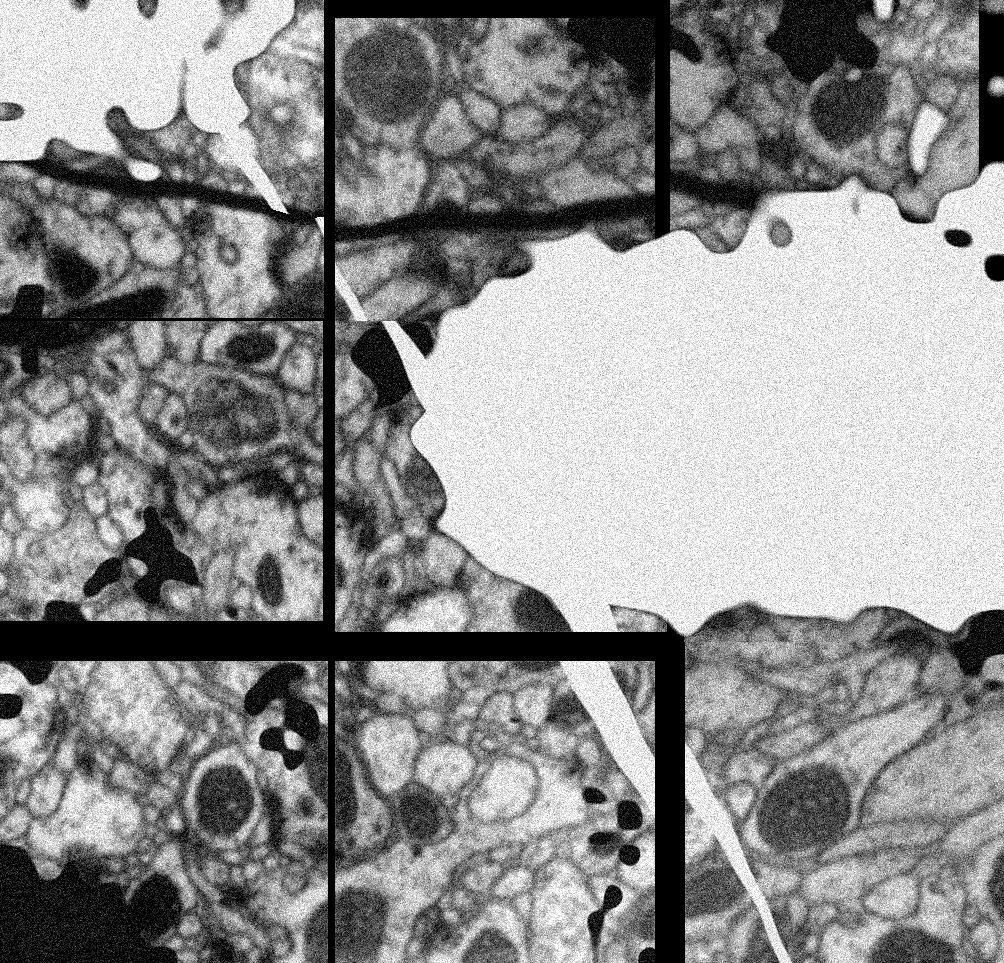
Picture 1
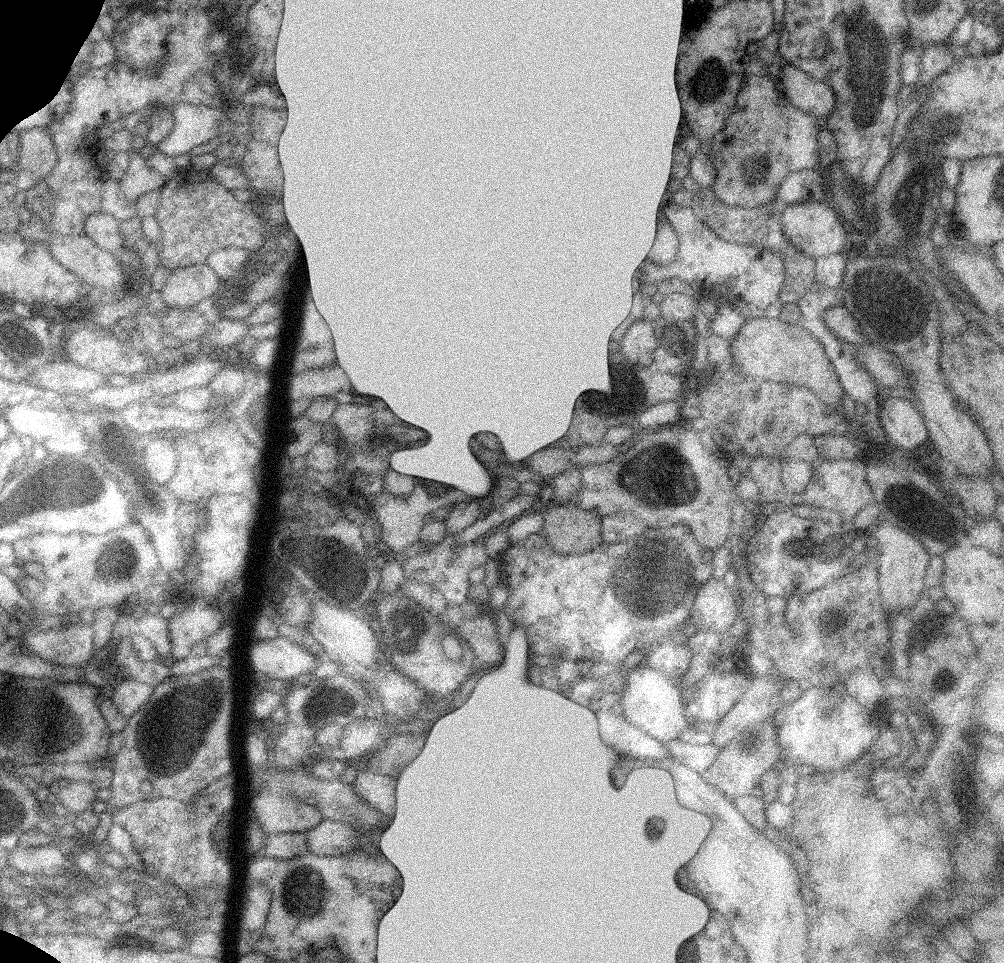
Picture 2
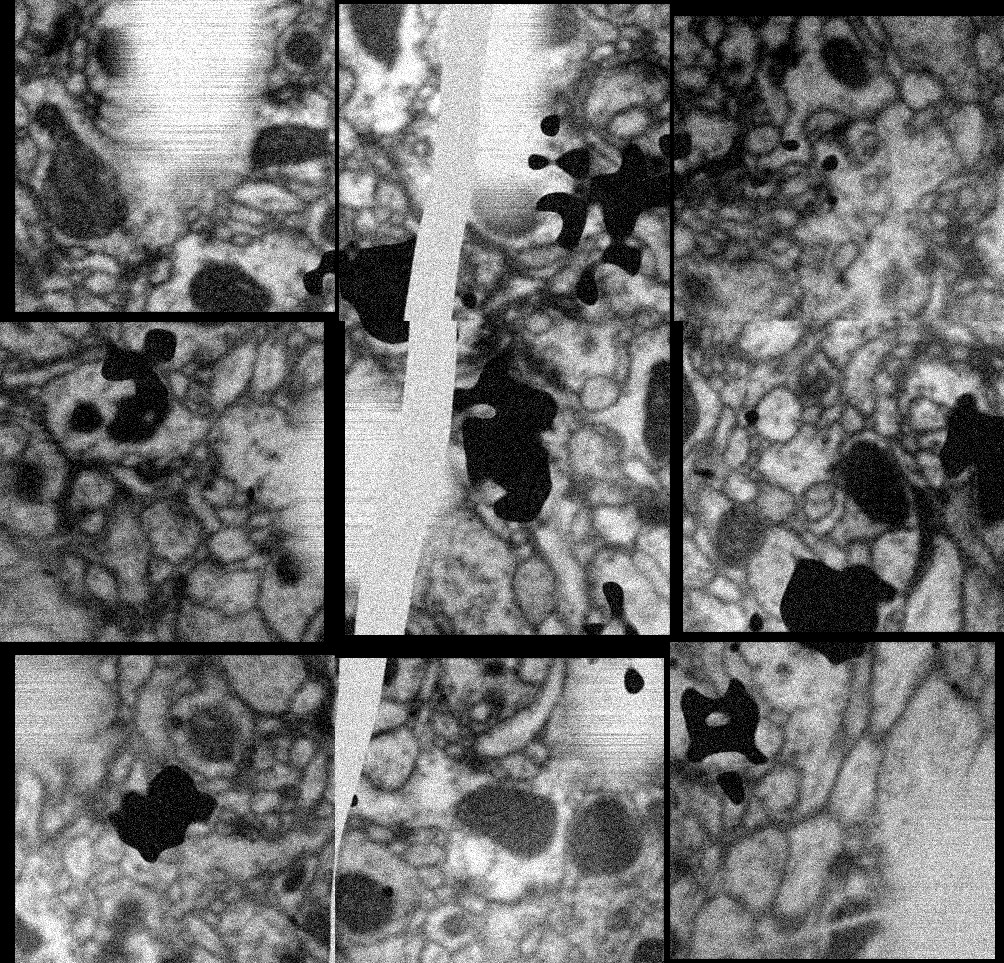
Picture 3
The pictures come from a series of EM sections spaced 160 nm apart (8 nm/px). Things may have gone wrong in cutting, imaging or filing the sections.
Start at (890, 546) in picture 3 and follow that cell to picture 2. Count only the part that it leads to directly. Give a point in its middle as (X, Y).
(813, 227)

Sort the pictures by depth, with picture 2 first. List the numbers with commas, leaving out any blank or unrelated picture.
2, 1, 3

